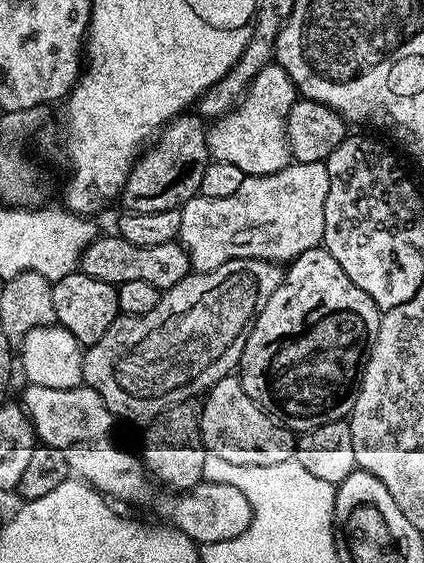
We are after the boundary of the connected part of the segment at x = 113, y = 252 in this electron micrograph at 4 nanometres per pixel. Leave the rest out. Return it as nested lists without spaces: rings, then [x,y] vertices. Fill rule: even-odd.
[[[109,232],[105,238],[104,235],[97,236],[80,254],[78,270],[86,276],[94,276],[94,280],[106,280],[115,287],[126,284],[126,280],[146,280],[146,284],[154,284],[154,288],[163,292],[190,273],[190,263],[188,254],[179,241],[142,248]]]

